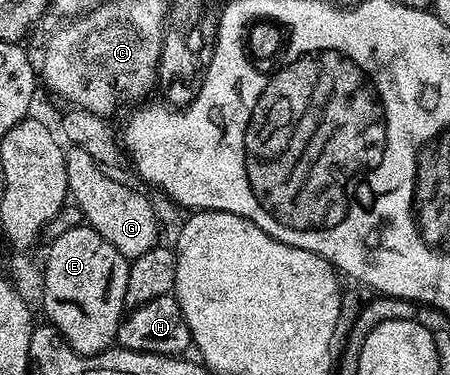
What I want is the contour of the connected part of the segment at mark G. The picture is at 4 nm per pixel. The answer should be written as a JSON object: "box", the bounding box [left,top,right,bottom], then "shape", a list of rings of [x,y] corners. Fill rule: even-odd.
{"box":[65,145,161,260],"shape":[[[70,145],[65,151],[68,193],[91,227],[128,260],[140,257],[158,245],[161,226],[154,203],[141,192],[115,180],[84,149]]]}

